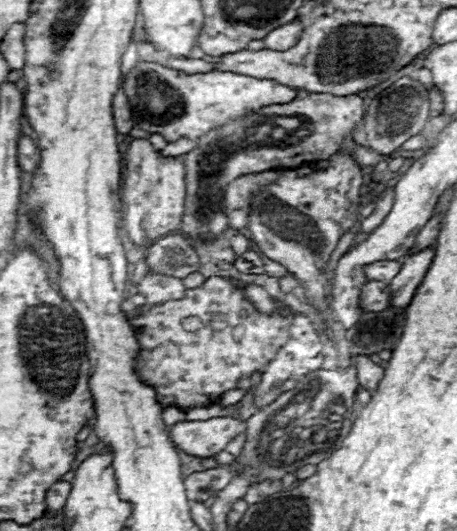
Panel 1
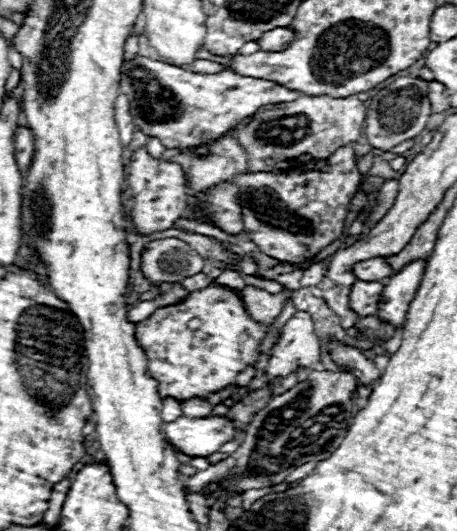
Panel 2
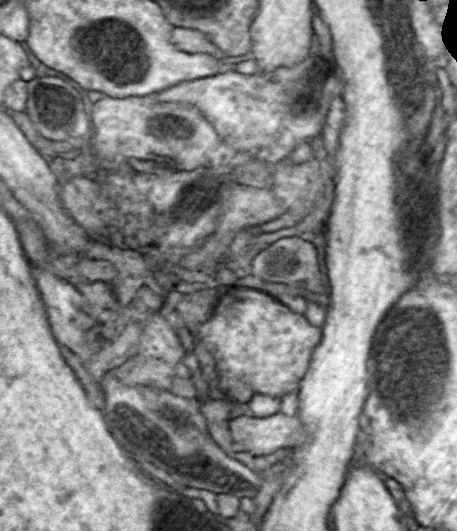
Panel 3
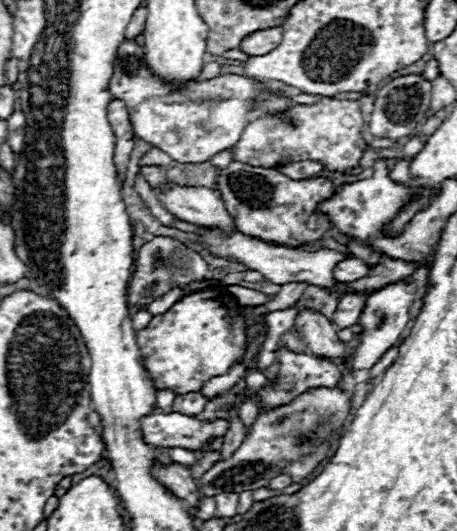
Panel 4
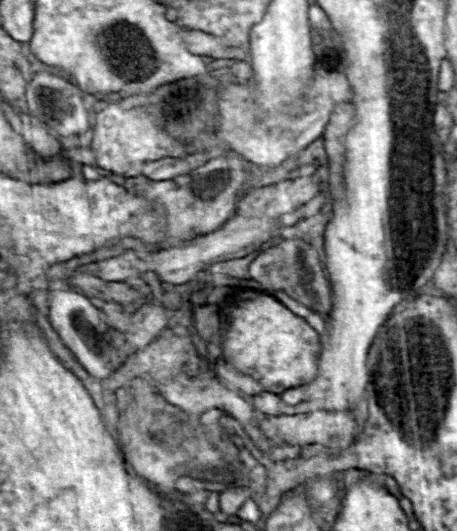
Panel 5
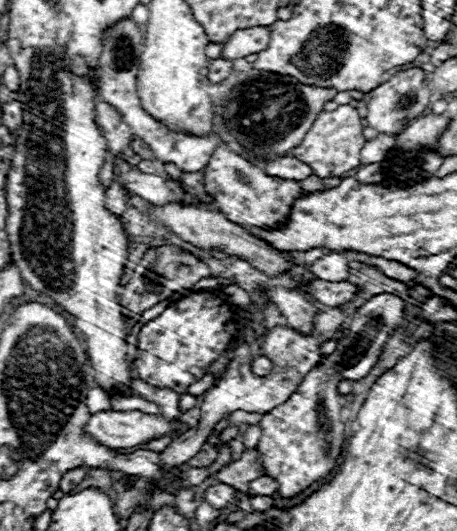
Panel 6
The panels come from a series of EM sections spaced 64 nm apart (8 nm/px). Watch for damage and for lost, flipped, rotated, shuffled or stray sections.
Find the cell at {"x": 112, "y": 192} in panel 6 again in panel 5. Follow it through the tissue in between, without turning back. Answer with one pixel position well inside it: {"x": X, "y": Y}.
{"x": 342, "y": 117}

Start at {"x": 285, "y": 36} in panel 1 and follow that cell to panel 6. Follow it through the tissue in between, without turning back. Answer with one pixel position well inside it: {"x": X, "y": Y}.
{"x": 242, "y": 43}

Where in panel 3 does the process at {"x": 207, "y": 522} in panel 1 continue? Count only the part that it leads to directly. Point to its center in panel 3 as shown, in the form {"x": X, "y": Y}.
{"x": 268, "y": 489}

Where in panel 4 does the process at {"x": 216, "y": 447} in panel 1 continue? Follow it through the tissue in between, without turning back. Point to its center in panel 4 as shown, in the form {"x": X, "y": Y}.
{"x": 174, "y": 431}

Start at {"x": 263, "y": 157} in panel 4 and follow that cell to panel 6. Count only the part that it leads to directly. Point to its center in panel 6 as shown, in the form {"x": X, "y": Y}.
{"x": 333, "y": 146}

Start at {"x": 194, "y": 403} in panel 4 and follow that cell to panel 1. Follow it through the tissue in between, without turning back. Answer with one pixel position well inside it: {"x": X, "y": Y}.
{"x": 200, "y": 413}

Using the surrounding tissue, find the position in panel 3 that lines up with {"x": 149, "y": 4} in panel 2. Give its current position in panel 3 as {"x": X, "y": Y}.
{"x": 307, "y": 4}

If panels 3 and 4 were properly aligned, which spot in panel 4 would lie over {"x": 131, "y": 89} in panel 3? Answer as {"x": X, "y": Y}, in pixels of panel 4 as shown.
{"x": 325, "y": 89}

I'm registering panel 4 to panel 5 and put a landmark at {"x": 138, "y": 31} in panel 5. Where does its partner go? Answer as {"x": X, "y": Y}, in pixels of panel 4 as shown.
{"x": 318, "y": 31}

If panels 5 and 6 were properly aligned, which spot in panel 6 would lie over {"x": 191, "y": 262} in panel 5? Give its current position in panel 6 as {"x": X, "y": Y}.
{"x": 265, "y": 262}

